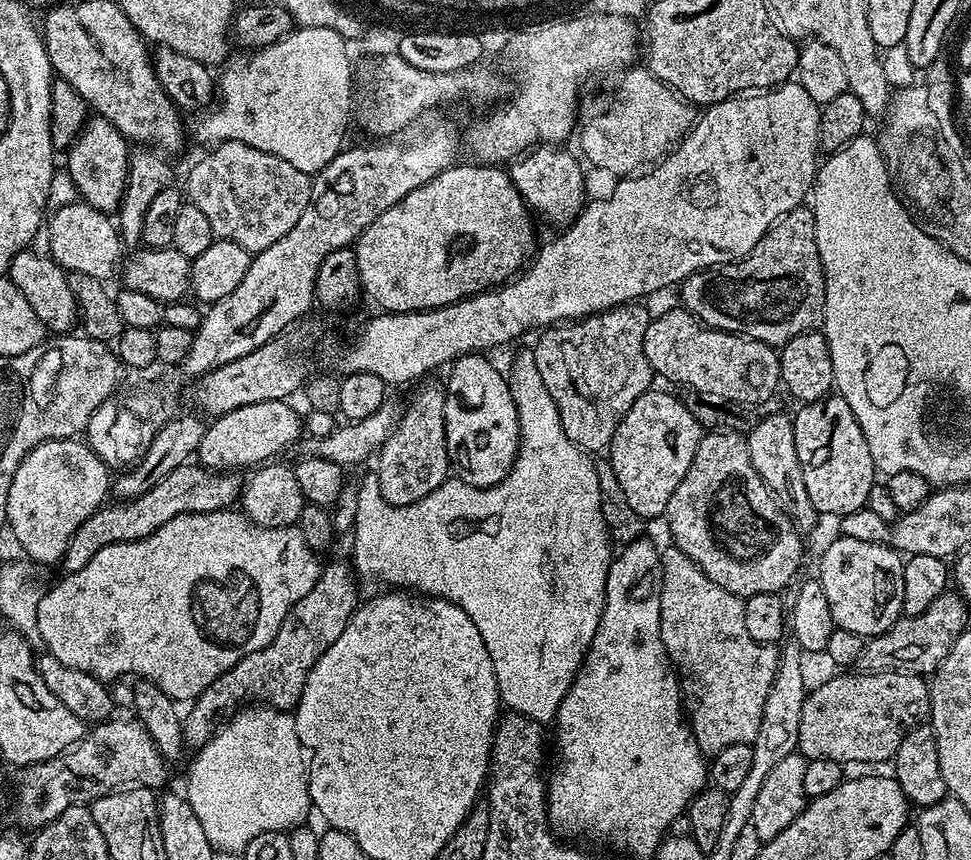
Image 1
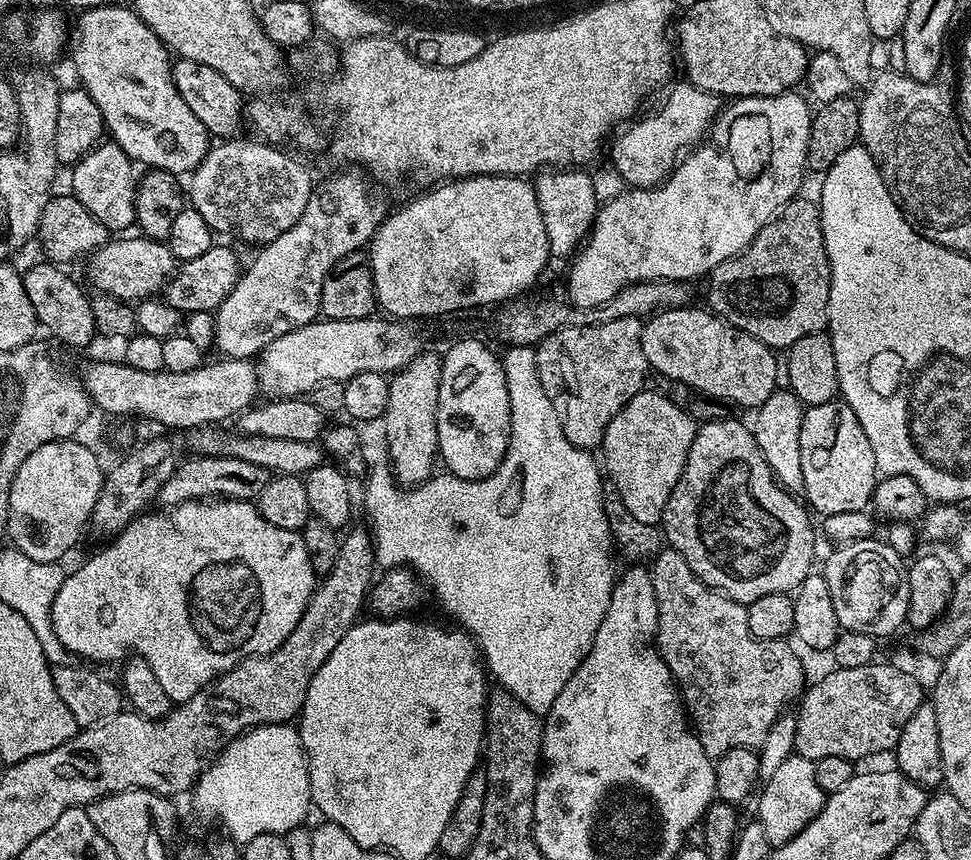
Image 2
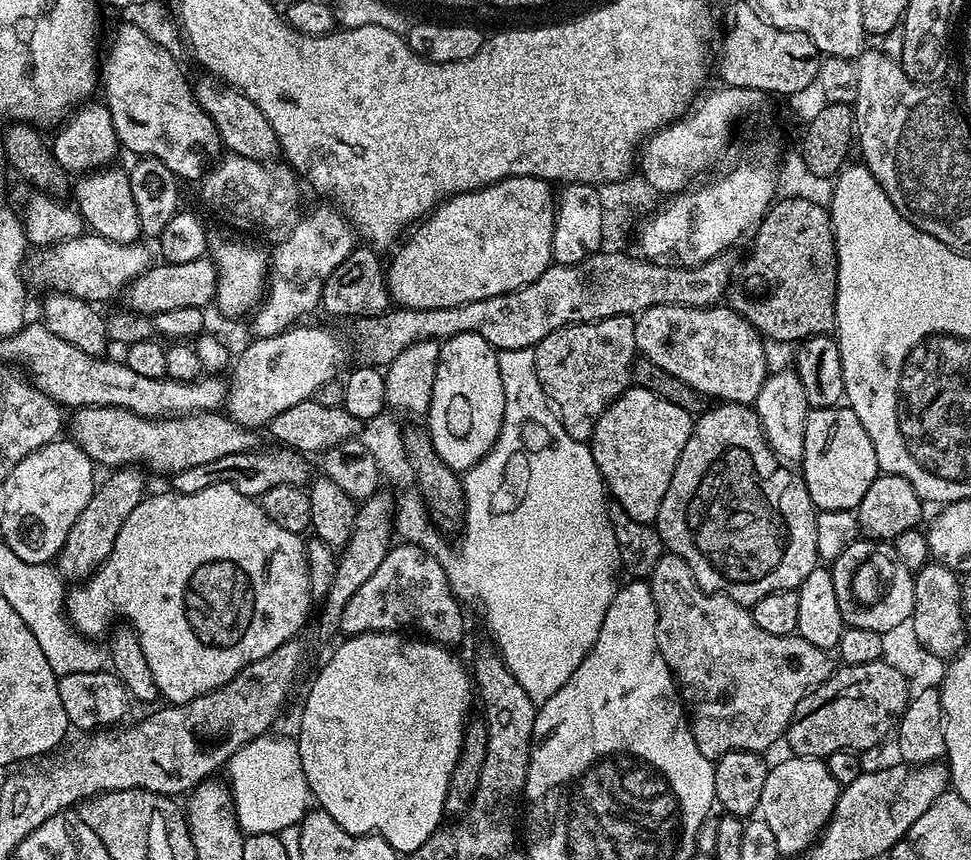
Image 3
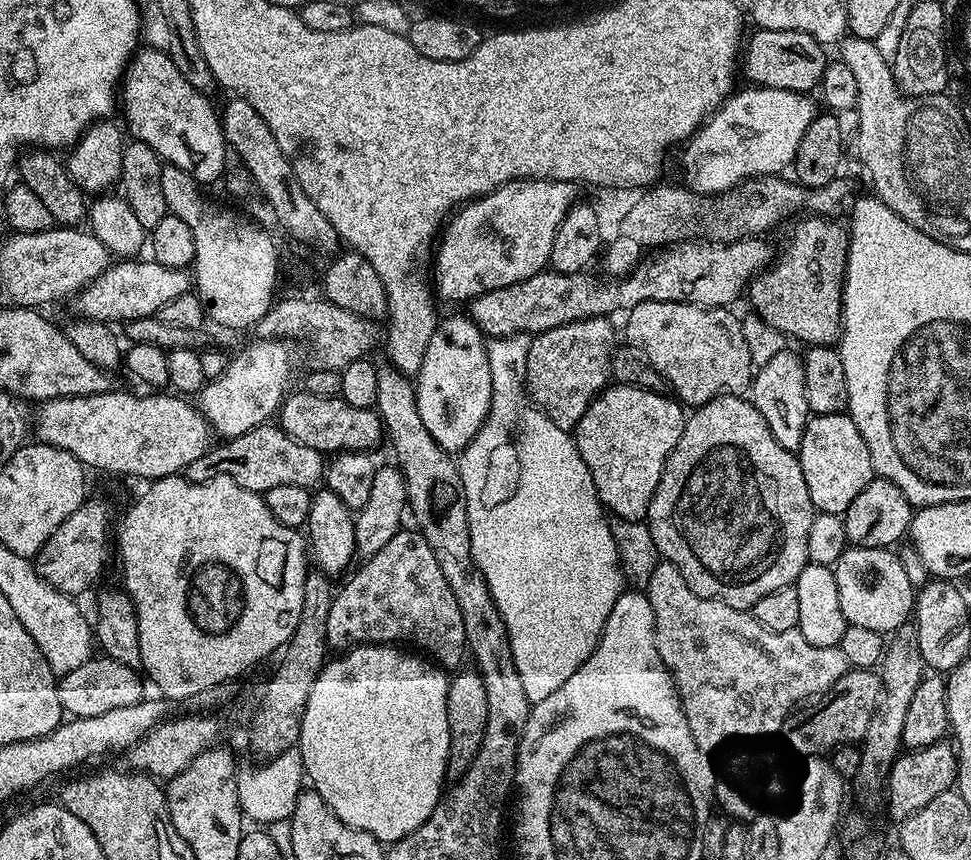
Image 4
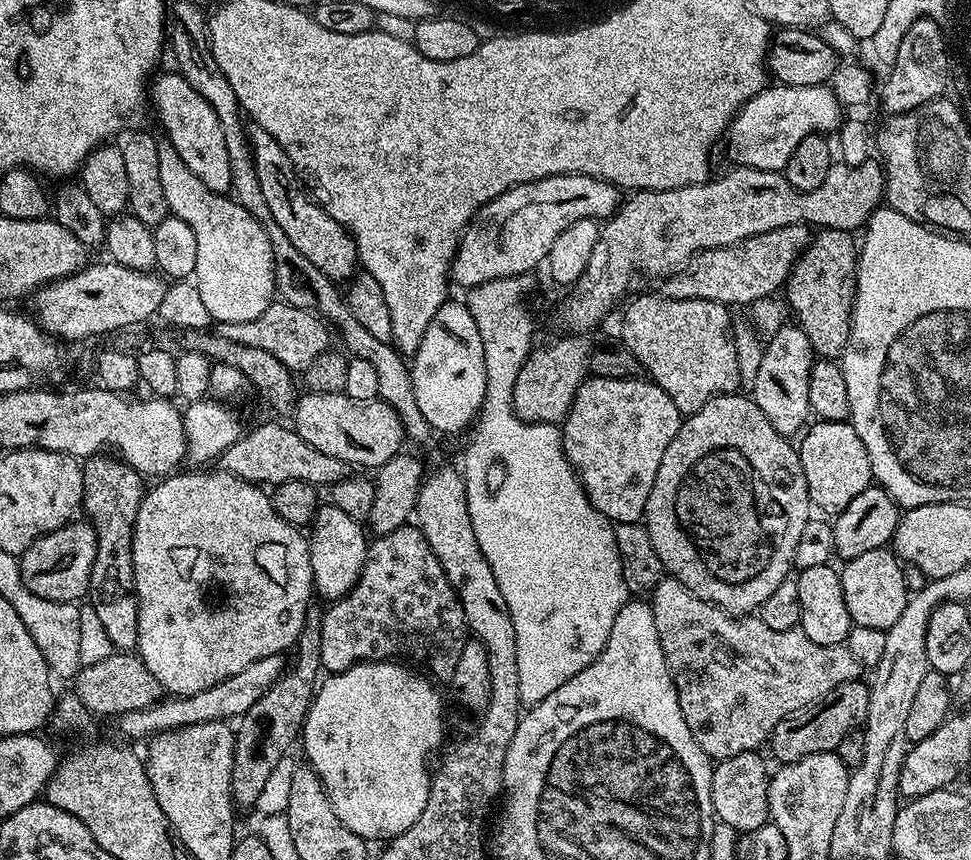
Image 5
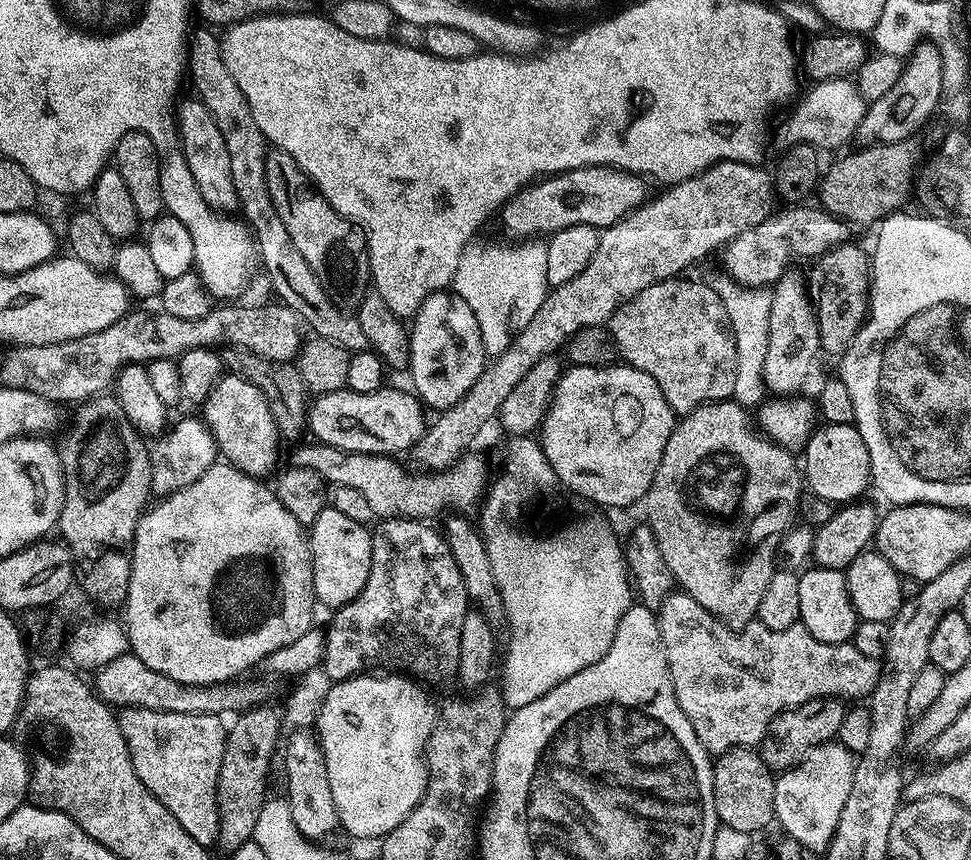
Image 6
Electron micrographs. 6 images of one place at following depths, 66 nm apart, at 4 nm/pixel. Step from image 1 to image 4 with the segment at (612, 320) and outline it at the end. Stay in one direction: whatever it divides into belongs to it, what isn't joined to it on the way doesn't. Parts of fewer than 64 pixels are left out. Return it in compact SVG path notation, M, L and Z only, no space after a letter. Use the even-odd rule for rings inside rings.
M608 318L575 320L569 324L558 326L554 330L535 333L531 337L532 345L526 354L524 383L533 405L546 413L550 422L554 422L554 426L558 426L564 432L571 433L575 429L576 423L582 418L582 414L586 414L592 399L609 387L612 354L618 347L612 322Z

